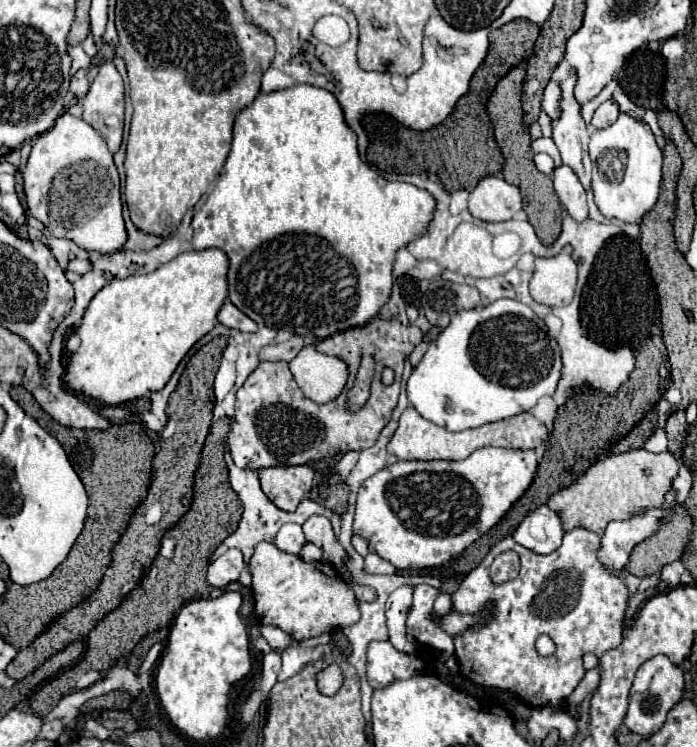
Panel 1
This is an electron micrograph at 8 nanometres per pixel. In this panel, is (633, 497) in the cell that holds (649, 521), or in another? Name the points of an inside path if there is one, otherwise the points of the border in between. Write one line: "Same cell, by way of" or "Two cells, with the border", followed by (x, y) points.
Two cells, with the border (601, 537), (605, 534), (608, 524), (614, 520), (631, 520), (634, 516), (644, 514), (650, 508), (663, 508), (668, 492), (673, 489)

